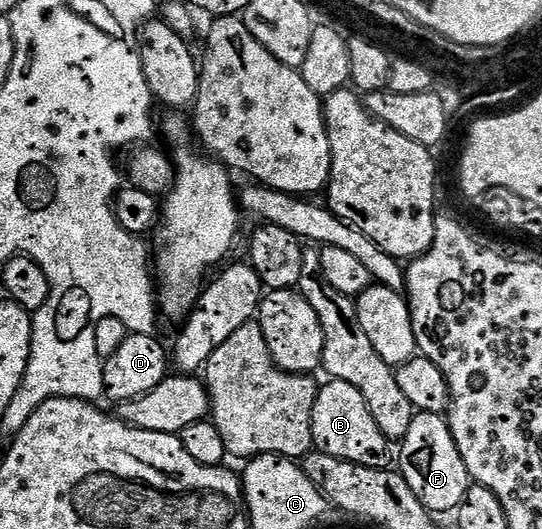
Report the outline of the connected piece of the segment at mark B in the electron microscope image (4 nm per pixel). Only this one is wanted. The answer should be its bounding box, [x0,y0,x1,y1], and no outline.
[312,379,392,468]

